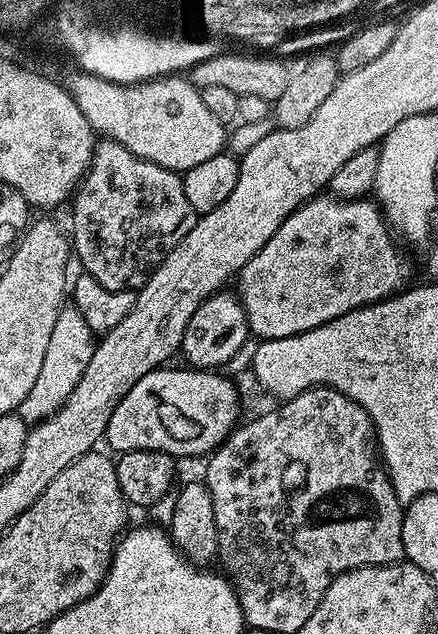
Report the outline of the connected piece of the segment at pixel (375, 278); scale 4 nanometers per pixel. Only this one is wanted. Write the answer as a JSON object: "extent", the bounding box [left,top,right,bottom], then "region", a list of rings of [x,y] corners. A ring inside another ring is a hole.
{"extent":[237,193,412,341],"region":[[[320,193],[301,204],[238,273],[237,294],[245,309],[250,334],[263,341],[303,334],[351,310],[390,299],[412,282],[410,258],[397,242],[378,203],[367,197],[340,199]]]}

